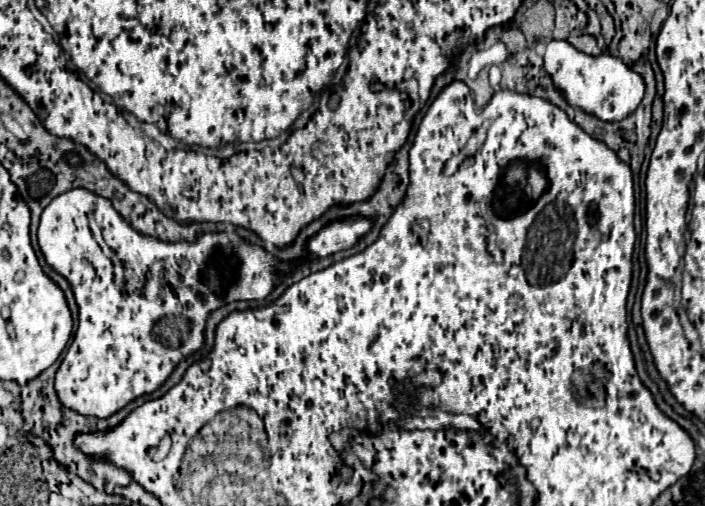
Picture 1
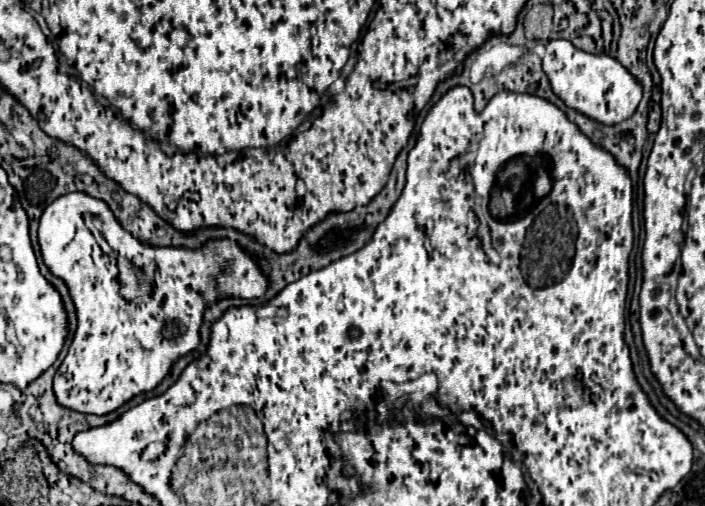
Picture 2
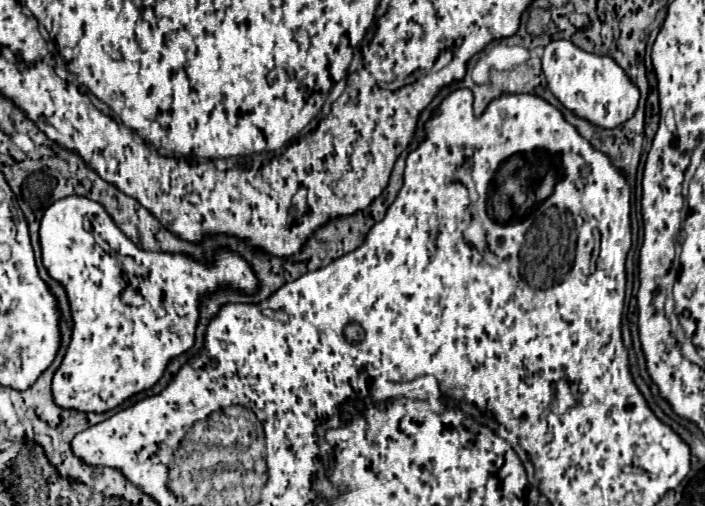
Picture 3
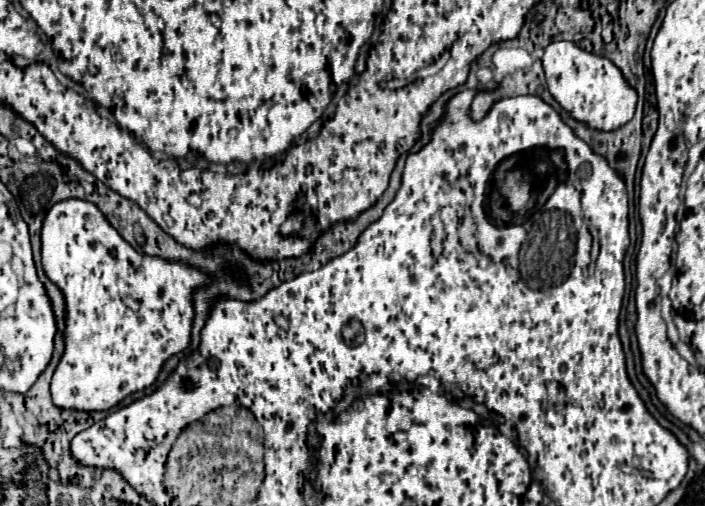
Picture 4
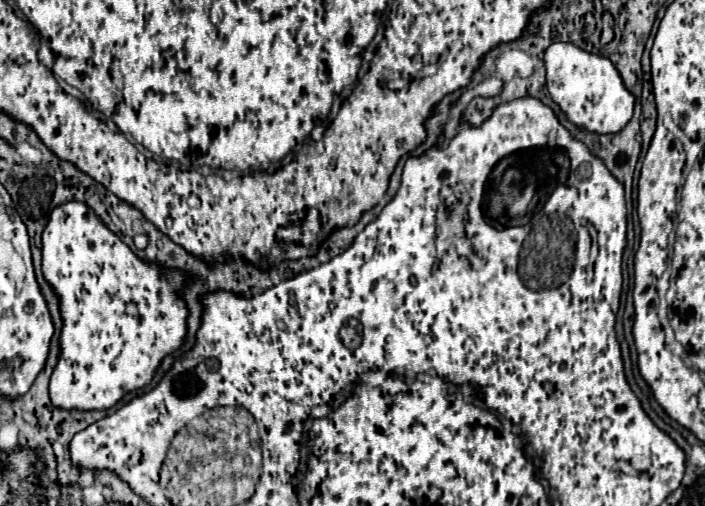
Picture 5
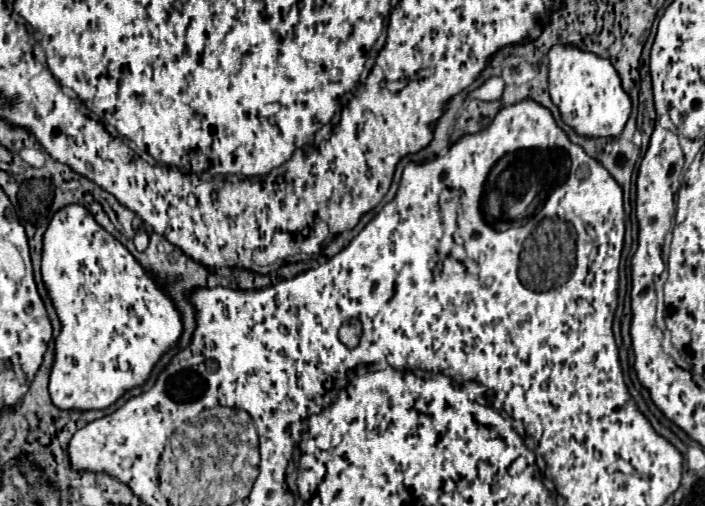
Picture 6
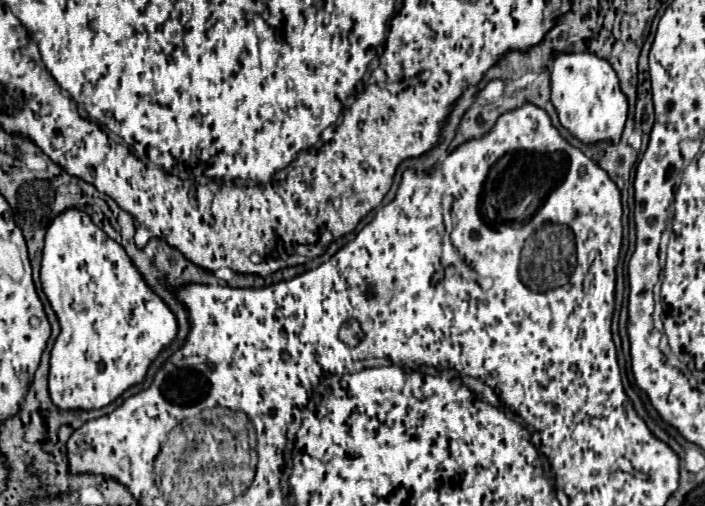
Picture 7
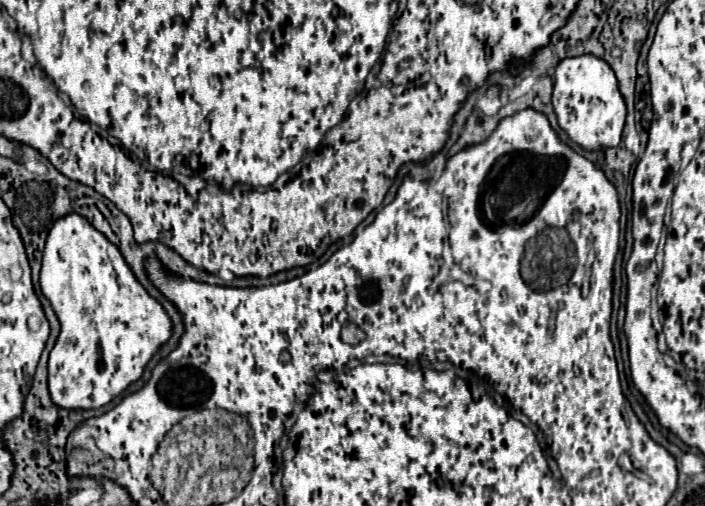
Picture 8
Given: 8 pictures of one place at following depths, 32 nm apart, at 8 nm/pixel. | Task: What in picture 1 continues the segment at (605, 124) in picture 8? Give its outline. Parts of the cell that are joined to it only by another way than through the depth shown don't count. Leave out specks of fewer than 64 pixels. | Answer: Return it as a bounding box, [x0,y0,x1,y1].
[544,42,646,122]

